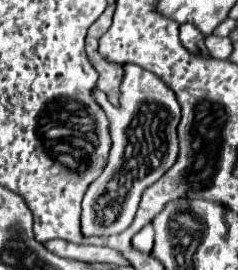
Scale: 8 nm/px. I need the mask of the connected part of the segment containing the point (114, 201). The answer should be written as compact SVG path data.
M126 64L124 66L124 80L120 86L120 102L118 106L112 106L106 98L104 92L94 90L94 98L98 104L106 110L108 120L110 120L110 136L112 136L112 150L108 164L104 172L88 186L84 202L82 202L82 234L84 236L110 236L110 234L120 234L130 226L142 192L154 184L170 166L174 166L178 158L178 122L180 122L180 106L174 96L174 92L152 72L146 72L144 68L136 64Z

